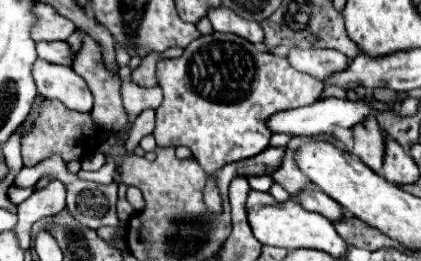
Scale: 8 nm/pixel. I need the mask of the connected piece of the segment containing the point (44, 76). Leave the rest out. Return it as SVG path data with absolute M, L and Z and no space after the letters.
M44 60L34 62L34 82L38 94L46 98L56 98L70 110L90 112L92 110L92 92L88 90L84 78L80 78L70 66L60 66Z

